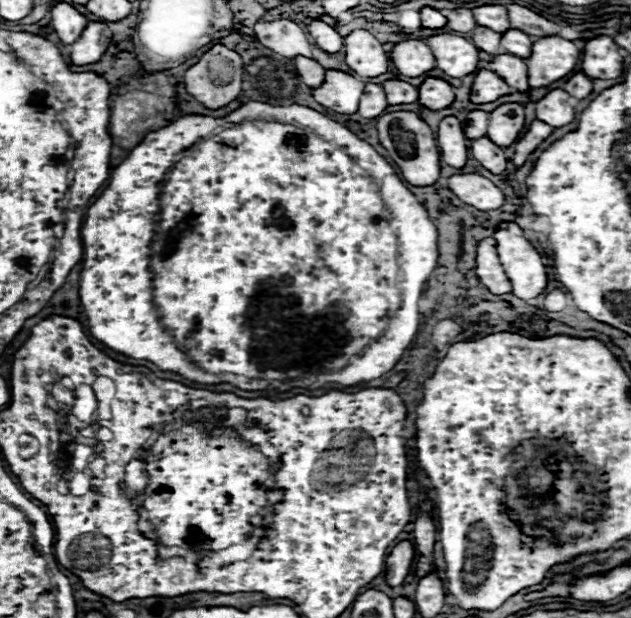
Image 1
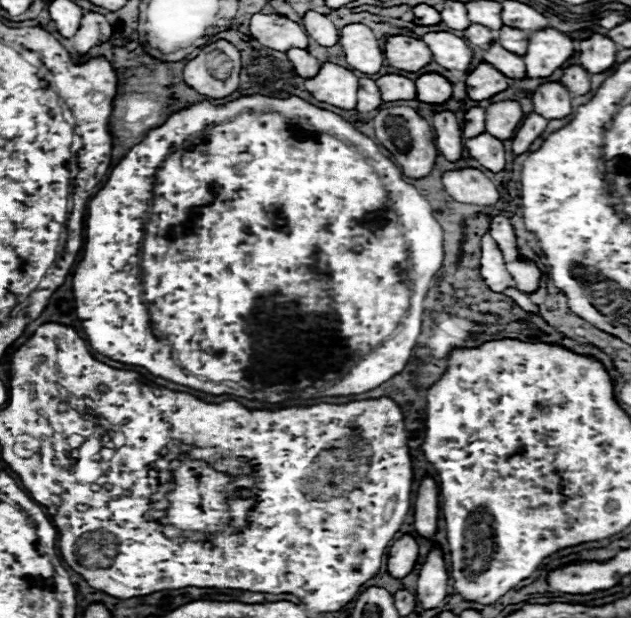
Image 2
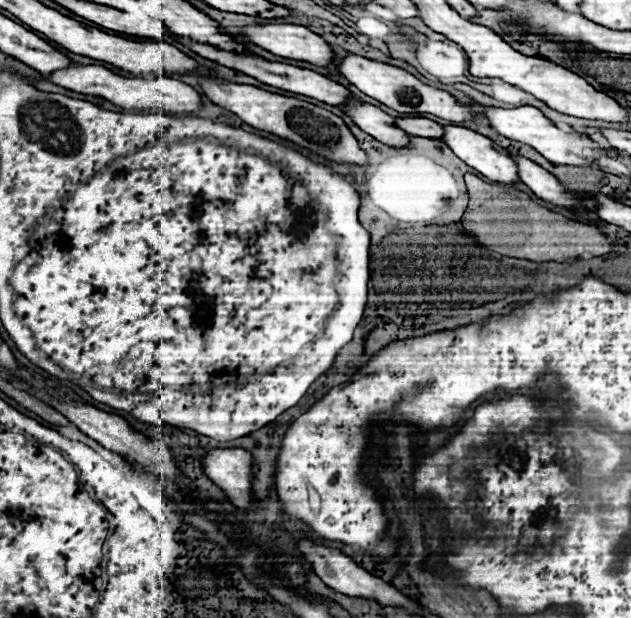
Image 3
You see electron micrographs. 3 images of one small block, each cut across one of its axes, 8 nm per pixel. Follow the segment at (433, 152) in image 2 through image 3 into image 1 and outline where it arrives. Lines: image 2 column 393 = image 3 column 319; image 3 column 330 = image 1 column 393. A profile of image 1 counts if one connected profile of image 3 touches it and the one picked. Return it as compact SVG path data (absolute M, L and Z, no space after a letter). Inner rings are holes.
M388 112L378 118L378 138L390 158L402 172L402 178L412 186L432 186L440 180L440 148L430 126L414 112Z

